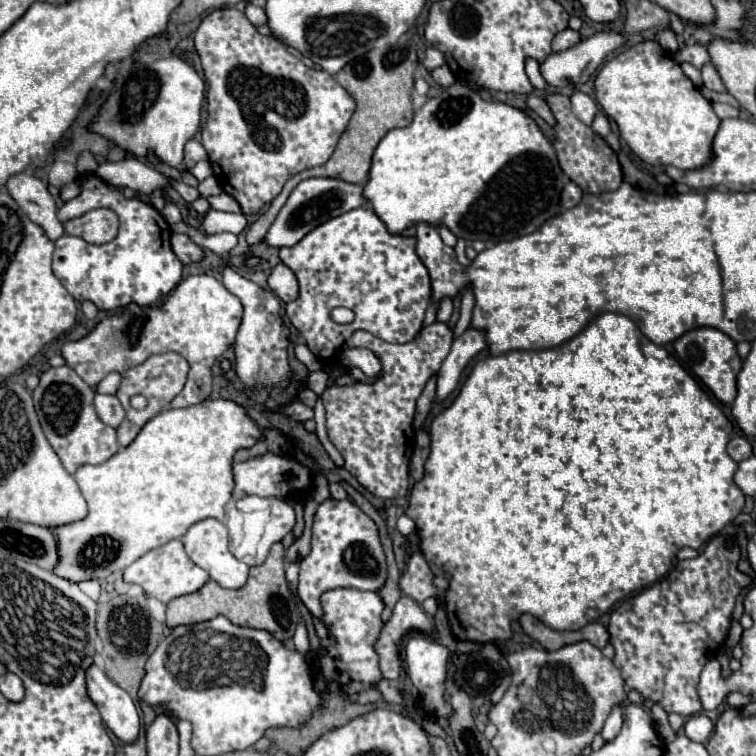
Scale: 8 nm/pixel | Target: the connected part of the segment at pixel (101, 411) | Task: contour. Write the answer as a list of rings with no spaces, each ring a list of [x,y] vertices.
[[[95,396],[95,408],[97,408],[97,414],[99,414],[101,422],[111,424],[111,426],[117,426],[117,424],[113,424],[115,422],[113,416],[115,416],[119,404],[115,406],[111,400],[115,400],[115,398],[113,396]]]

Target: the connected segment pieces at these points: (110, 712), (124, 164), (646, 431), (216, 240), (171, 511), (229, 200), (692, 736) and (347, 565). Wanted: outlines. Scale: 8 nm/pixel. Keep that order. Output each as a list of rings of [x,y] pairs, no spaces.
[[[95,664],[89,666],[85,678],[89,698],[97,706],[107,728],[127,744],[135,742],[139,736],[139,714],[131,696]]]
[[[127,156],[121,162],[111,166],[99,166],[97,174],[111,186],[117,188],[131,188],[137,194],[151,194],[163,186],[167,186],[165,176],[157,172],[149,162],[143,162],[135,156]]]
[[[601,312],[577,336],[551,350],[513,350],[477,362],[455,402],[431,424],[431,456],[425,464],[425,478],[413,486],[409,508],[405,510],[417,522],[417,534],[427,562],[451,574],[445,606],[449,620],[455,622],[455,630],[459,632],[455,636],[473,642],[505,642],[511,638],[511,620],[517,620],[525,612],[537,616],[553,630],[579,630],[599,620],[625,596],[661,580],[683,546],[695,550],[705,546],[745,506],[745,494],[733,482],[737,462],[727,454],[731,432],[733,424],[721,406],[665,348],[643,336],[637,324],[625,314]]]
[[[185,222],[175,224],[173,232],[187,234],[201,248],[209,248],[211,252],[217,252],[217,254],[225,254],[225,252],[229,252],[231,248],[237,246],[237,236],[235,234],[229,234],[229,232],[227,234],[203,234],[197,228],[193,228],[193,226],[185,224]]]
[[[207,400],[197,406],[159,412],[141,428],[127,448],[119,450],[107,462],[97,466],[83,464],[77,468],[75,480],[89,504],[89,514],[83,520],[51,528],[59,552],[53,574],[75,584],[83,580],[103,580],[109,574],[127,568],[145,552],[181,538],[191,524],[205,518],[223,520],[223,508],[231,500],[233,492],[231,458],[239,448],[249,448],[259,438],[261,430],[257,424],[231,400]]]
[[[221,192],[219,196],[209,196],[207,200],[209,200],[209,206],[211,206],[211,208],[215,208],[215,210],[223,210],[223,212],[235,212],[235,214],[239,214],[239,212],[241,212],[241,208],[239,208],[237,200],[235,200],[233,196],[225,194],[225,192]]]
[[[697,714],[697,716],[691,716],[685,726],[683,726],[685,734],[689,740],[693,742],[701,742],[705,744],[713,732],[713,722],[705,716],[705,714]]]
[[[325,500],[313,522],[311,554],[299,566],[299,598],[315,616],[323,616],[321,594],[333,588],[359,588],[377,592],[387,580],[387,564],[377,524],[351,500]]]

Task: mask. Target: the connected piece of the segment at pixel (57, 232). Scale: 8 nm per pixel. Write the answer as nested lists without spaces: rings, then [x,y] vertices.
[[[19,172],[9,178],[5,188],[27,214],[27,218],[43,228],[49,240],[55,242],[59,236],[63,236],[63,224],[57,220],[55,200],[39,178],[27,172]]]

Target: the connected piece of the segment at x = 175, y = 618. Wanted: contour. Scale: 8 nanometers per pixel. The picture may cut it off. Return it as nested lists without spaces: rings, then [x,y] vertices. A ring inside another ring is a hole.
[[[273,544],[267,560],[261,566],[253,566],[249,572],[249,582],[239,588],[239,590],[227,590],[219,586],[217,582],[209,580],[201,590],[175,598],[167,606],[167,626],[177,628],[181,624],[197,624],[211,620],[215,616],[223,614],[237,626],[249,626],[249,628],[259,628],[271,632],[277,640],[285,642],[293,638],[295,626],[299,620],[297,606],[291,598],[291,592],[285,582],[285,548],[283,544]]]

